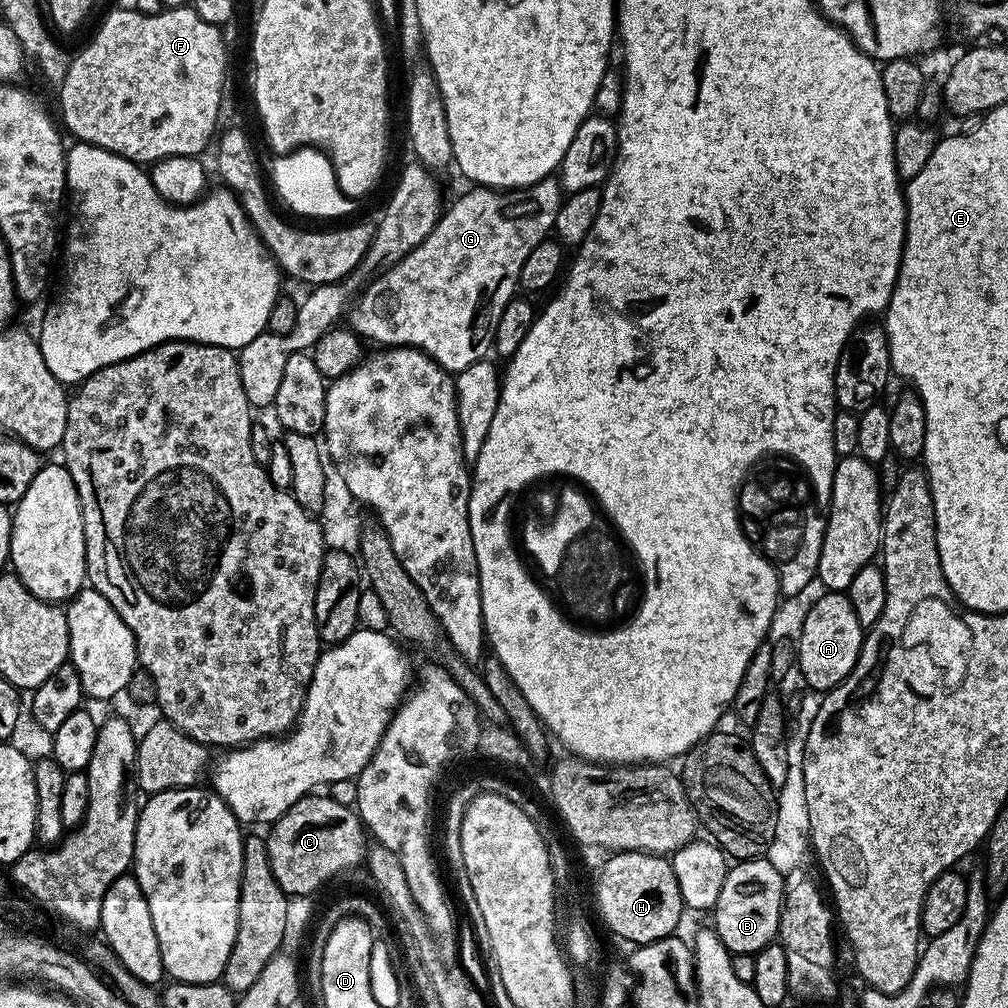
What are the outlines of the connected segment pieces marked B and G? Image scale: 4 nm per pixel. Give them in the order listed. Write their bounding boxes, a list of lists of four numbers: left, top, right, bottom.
[[714,858,785,952],[350,178,562,374]]

